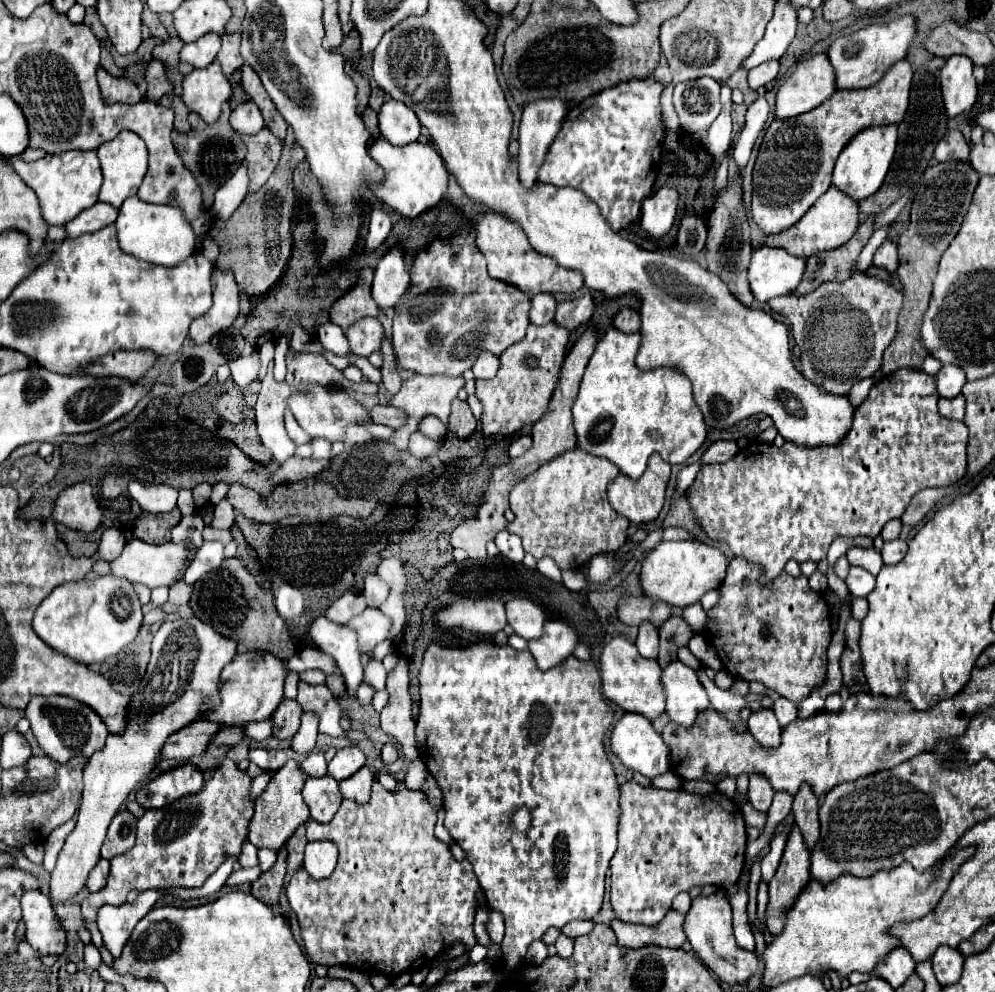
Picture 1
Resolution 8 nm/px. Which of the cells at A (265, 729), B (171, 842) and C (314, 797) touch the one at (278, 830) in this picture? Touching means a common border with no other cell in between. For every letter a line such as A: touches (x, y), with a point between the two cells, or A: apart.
A: apart
B: touches (249, 821)
C: touches (303, 798)

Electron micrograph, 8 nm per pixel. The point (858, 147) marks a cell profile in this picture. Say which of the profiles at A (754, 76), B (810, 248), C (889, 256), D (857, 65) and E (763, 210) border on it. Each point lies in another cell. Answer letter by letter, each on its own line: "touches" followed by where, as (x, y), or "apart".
A: apart
B: touches (844, 193)
C: apart
D: apart
E: touches (851, 139)

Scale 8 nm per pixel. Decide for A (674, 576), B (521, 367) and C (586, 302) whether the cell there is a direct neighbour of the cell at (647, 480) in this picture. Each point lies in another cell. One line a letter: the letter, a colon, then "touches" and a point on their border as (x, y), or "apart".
A: apart
B: apart
C: apart

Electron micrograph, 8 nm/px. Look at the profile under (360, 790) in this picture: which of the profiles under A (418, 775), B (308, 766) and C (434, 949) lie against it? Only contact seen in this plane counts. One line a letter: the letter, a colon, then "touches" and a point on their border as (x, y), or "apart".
A: apart
B: apart
C: touches (366, 801)

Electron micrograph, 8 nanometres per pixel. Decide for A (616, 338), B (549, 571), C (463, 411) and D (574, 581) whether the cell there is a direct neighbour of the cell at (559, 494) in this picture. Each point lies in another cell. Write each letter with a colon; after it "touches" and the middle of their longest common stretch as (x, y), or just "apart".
A: touches (600, 457)
B: touches (552, 560)
C: apart
D: touches (571, 568)

